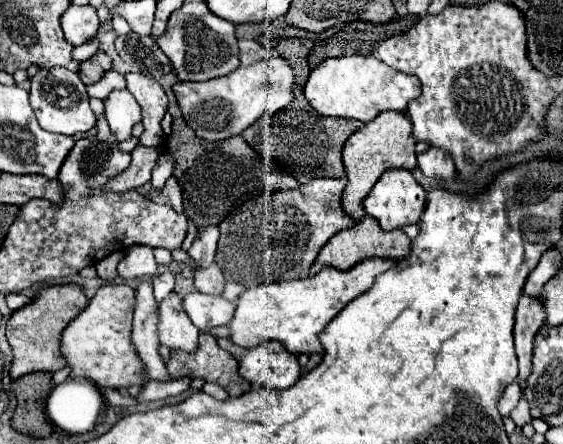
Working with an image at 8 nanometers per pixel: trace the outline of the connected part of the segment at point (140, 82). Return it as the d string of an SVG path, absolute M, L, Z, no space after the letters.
M136 72L126 74L126 82L128 82L128 90L142 106L144 132L140 136L140 144L160 146L164 140L160 123L162 116L168 110L168 100L166 100L162 86L156 80L152 80L144 74L136 74Z

